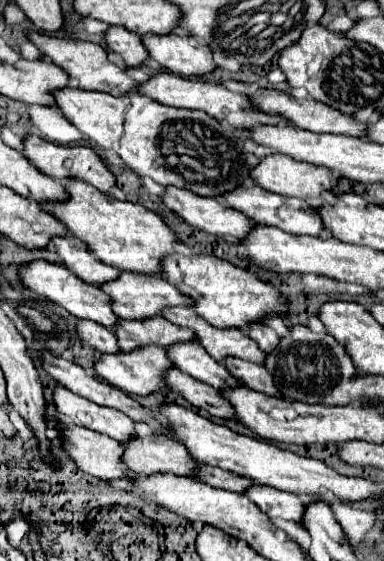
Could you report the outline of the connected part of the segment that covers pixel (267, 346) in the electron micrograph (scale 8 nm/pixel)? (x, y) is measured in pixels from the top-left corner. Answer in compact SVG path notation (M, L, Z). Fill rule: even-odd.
M253 326L253 330L243 330L243 332L249 334L249 338L253 338L265 354L271 354L281 340L269 326Z

